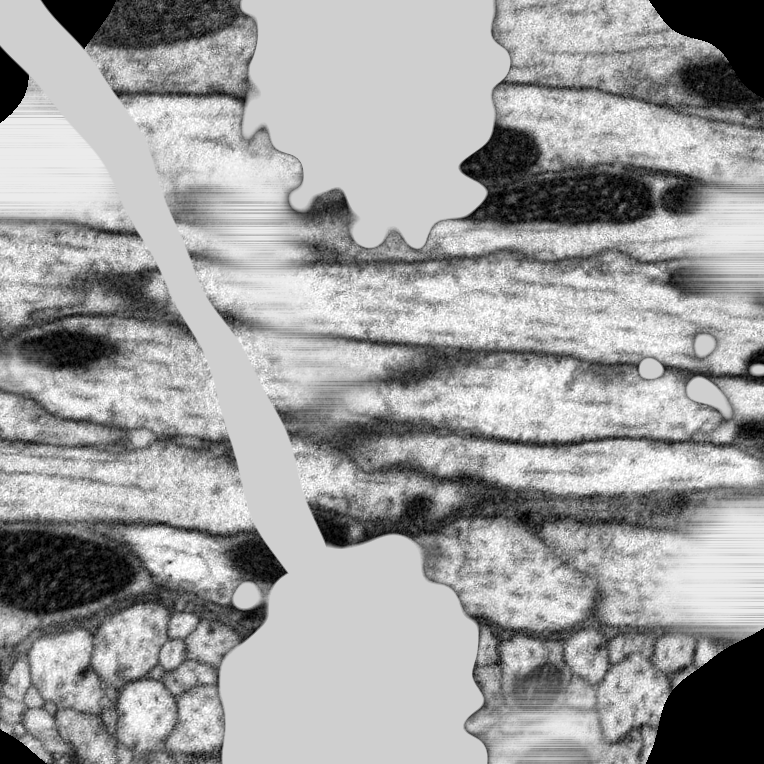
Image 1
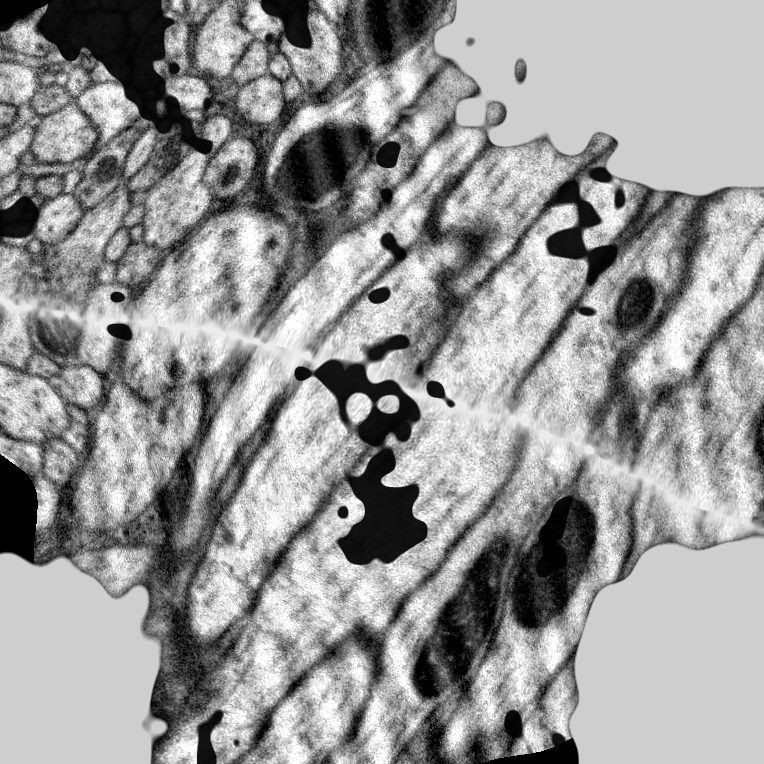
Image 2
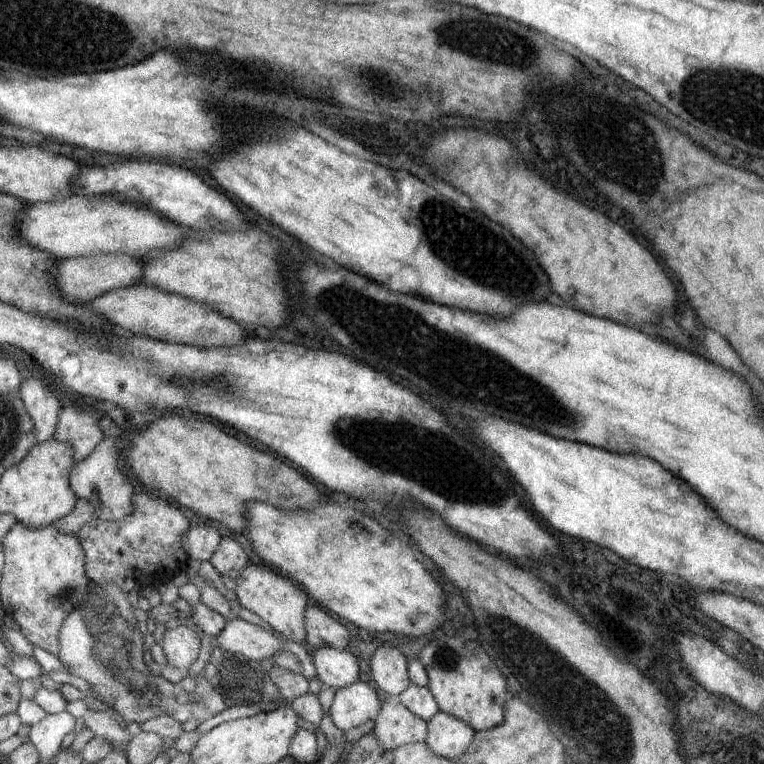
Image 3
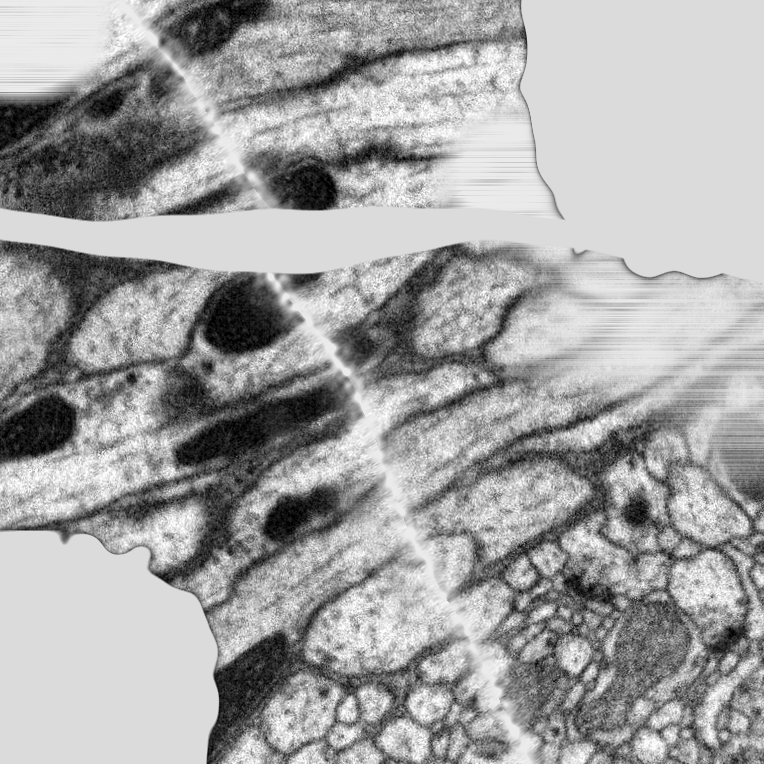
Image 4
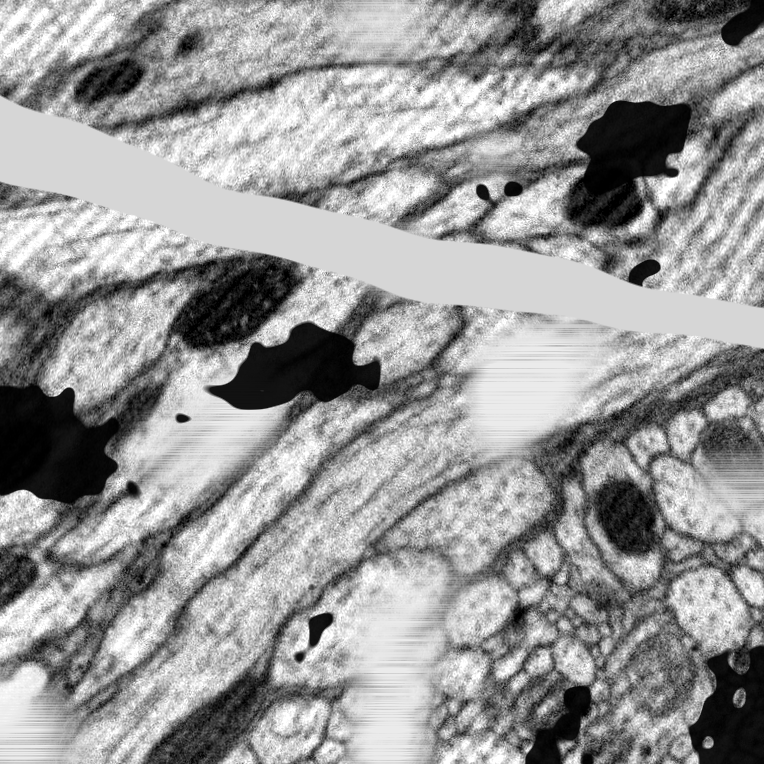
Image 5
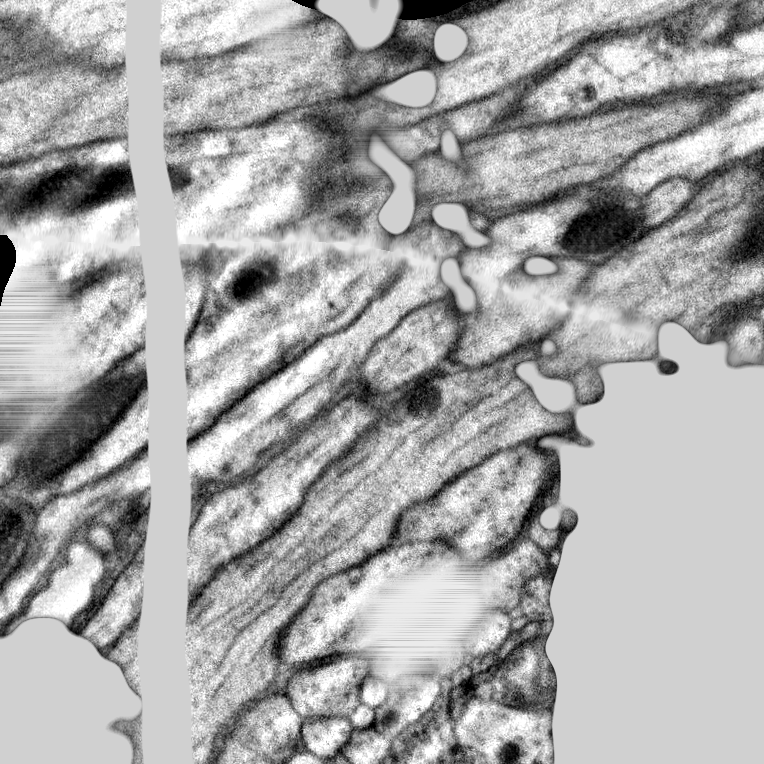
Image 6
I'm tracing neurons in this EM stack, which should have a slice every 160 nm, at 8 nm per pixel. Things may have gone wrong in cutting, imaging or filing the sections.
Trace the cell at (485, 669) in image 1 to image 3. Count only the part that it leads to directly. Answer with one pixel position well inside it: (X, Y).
(240, 638)

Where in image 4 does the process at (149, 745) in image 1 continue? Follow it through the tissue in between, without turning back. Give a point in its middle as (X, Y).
(313, 763)

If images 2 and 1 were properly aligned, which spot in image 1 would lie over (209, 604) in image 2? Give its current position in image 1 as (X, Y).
(687, 407)

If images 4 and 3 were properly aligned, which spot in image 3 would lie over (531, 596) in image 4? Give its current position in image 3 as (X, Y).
(224, 574)

